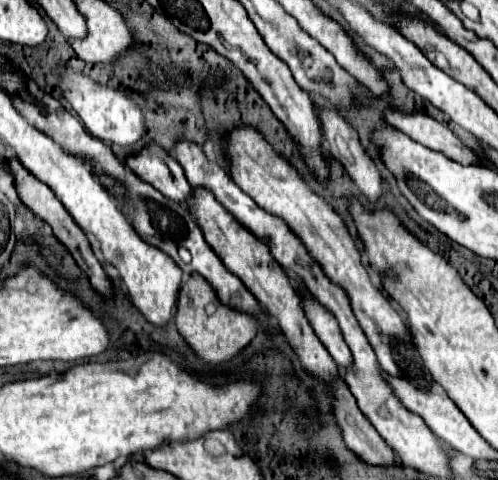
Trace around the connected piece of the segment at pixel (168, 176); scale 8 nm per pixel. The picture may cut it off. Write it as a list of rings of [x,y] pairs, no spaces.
[[[156,142],[138,150],[134,156],[128,156],[126,164],[138,178],[152,184],[156,190],[162,190],[166,198],[180,204],[190,200],[192,186],[186,182],[182,166]]]

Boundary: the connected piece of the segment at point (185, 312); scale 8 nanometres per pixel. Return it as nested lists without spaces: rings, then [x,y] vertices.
[[[190,274],[190,278],[180,286],[178,292],[176,326],[202,360],[206,360],[208,364],[218,364],[222,360],[230,360],[256,336],[258,320],[254,320],[254,316],[224,306],[218,300],[214,288],[206,282],[206,278],[202,278],[200,274]]]

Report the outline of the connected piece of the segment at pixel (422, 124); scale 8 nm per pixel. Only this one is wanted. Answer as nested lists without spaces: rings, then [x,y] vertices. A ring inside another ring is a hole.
[[[386,112],[386,118],[388,122],[398,128],[400,132],[404,132],[406,136],[410,136],[412,140],[432,148],[432,150],[438,150],[442,152],[444,156],[456,160],[456,162],[462,162],[464,166],[470,166],[470,164],[482,164],[480,156],[470,150],[468,146],[464,146],[452,132],[448,126],[432,120],[430,116],[424,116],[424,114],[402,114],[402,112]]]

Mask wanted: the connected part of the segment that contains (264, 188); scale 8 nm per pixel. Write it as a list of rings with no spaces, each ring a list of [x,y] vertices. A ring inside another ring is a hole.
[[[234,126],[228,134],[222,154],[230,166],[234,182],[266,212],[280,216],[286,220],[286,224],[298,234],[298,238],[306,244],[310,254],[316,258],[316,262],[322,266],[326,276],[340,284],[352,302],[352,310],[356,314],[356,320],[360,322],[364,334],[370,340],[370,346],[374,348],[378,362],[384,372],[390,376],[402,376],[400,368],[396,366],[396,360],[392,358],[392,336],[398,336],[404,340],[404,352],[412,354],[408,346],[408,330],[400,314],[390,306],[388,298],[378,290],[362,264],[360,252],[354,244],[354,238],[350,236],[342,216],[334,212],[334,208],[316,192],[310,190],[310,186],[302,180],[302,176],[296,172],[296,168],[290,166],[288,160],[284,160],[274,148],[266,142],[266,138],[254,128],[254,126]]]

